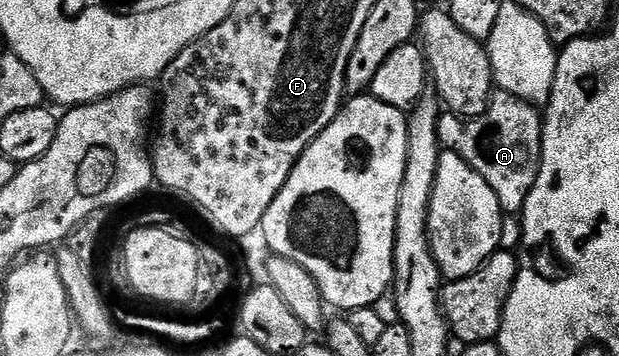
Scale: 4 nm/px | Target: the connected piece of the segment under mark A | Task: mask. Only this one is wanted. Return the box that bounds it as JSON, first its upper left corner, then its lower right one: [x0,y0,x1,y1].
[437,91,543,215]

